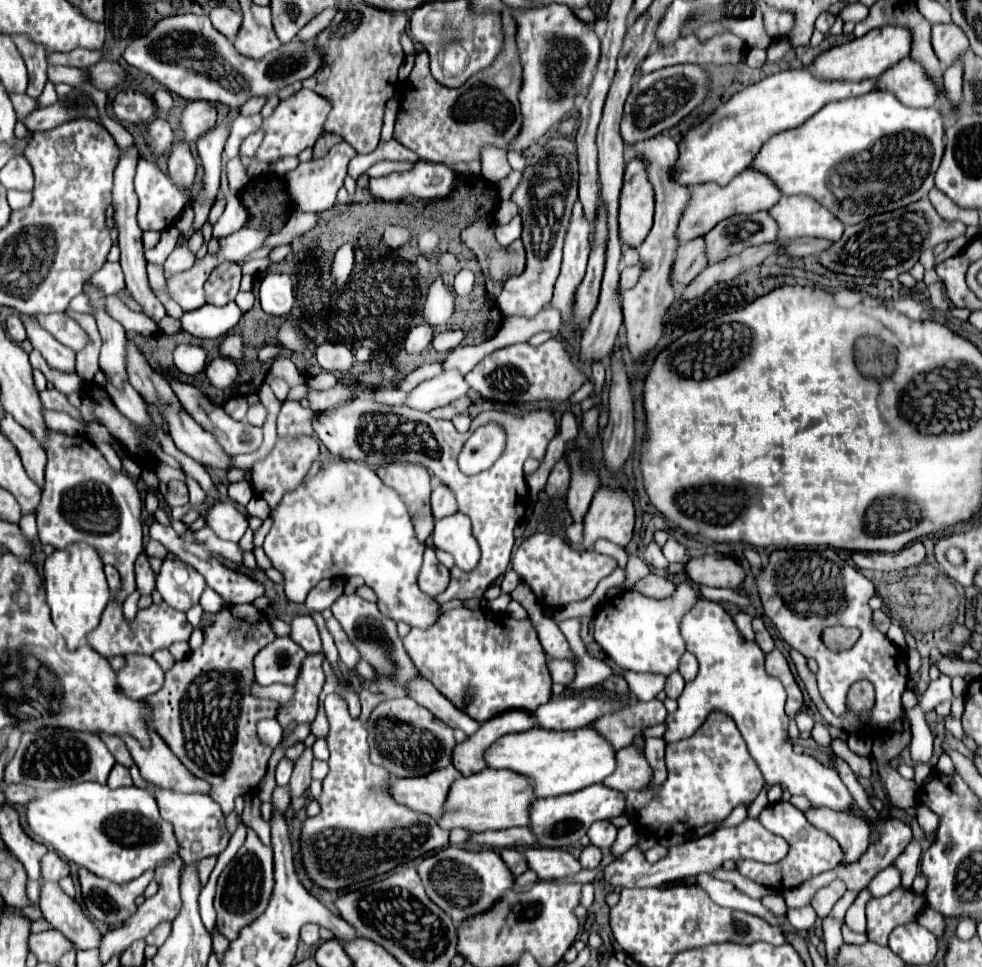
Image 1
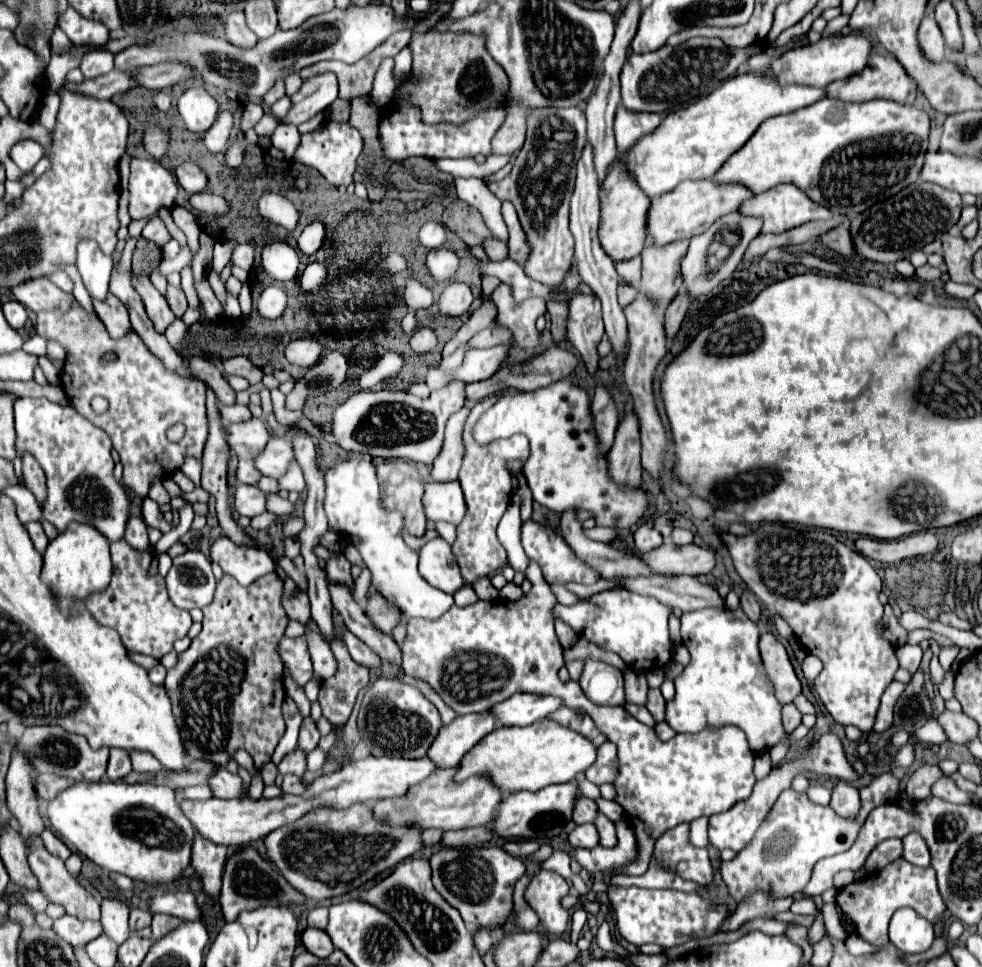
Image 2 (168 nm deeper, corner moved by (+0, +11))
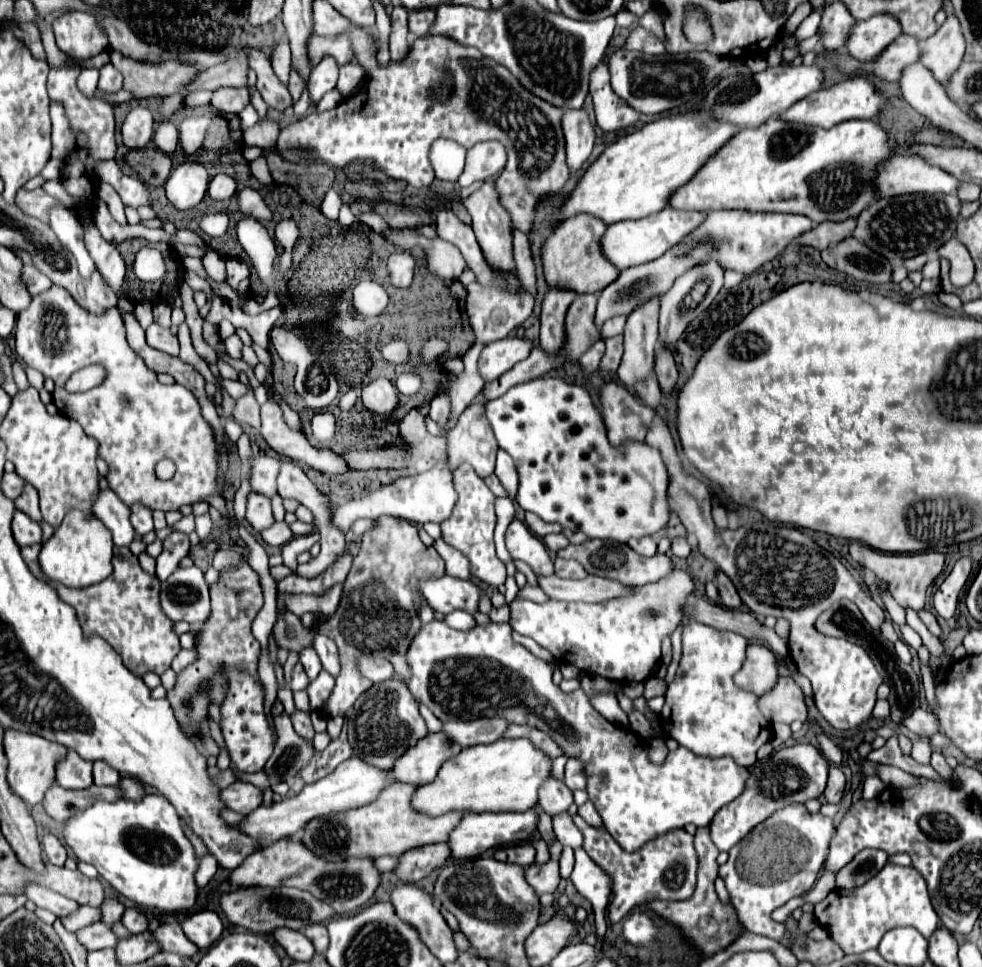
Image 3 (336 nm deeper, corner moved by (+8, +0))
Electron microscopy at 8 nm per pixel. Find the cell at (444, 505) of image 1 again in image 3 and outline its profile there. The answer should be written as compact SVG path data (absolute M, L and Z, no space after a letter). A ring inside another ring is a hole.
M471 403L459 415L455 429L449 431L449 471L455 471L461 463L471 463L481 477L493 473L499 445L495 443L483 407L485 403Z

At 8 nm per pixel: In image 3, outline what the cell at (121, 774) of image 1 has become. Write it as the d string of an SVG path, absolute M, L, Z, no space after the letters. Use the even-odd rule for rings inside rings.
M103 761L93 763L93 783L95 785L117 785L121 779L119 771L115 771L111 765Z

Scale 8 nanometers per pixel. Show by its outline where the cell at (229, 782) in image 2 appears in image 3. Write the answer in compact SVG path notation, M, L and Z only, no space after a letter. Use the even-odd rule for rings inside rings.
M235 781L227 789L223 789L221 795L223 795L223 801L229 805L229 809L243 815L249 815L251 811L255 811L255 807L259 807L263 801L263 791L243 781Z

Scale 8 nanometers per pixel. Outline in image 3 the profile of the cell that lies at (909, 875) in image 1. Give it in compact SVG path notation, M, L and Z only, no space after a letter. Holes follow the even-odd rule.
M863 849L847 867L835 873L835 885L839 889L855 889L873 879L887 863L887 853L879 849Z

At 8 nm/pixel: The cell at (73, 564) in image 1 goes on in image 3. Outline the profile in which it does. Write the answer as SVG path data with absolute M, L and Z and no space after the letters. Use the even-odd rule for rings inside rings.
M69 511L63 523L51 535L51 539L43 543L39 563L49 579L79 589L107 579L113 571L111 557L113 557L111 531L107 531L103 523L99 523L99 519L95 517L87 519L81 511Z

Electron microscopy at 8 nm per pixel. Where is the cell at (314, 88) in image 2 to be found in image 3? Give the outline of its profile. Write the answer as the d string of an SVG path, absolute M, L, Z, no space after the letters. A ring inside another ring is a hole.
M327 57L327 59L321 59L317 63L317 67L313 69L313 73L309 77L309 93L311 93L313 103L321 101L321 97L327 91L335 89L337 77L339 77L339 65L335 63L335 59Z

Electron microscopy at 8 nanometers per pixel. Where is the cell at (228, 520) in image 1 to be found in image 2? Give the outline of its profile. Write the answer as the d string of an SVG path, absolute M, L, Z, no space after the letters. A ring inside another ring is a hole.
M239 484L233 496L233 512L235 516L257 516L265 512L265 494L257 486Z

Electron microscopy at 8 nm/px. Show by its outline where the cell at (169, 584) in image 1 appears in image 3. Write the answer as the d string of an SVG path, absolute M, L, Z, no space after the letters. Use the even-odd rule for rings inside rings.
M199 567L177 569L161 583L161 607L171 621L203 625L211 613L209 585Z

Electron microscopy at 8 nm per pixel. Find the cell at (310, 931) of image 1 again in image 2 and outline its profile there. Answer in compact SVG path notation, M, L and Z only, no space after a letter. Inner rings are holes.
M319 906L319 908L313 908L307 916L307 924L311 928L325 928L327 926L327 908L325 906Z

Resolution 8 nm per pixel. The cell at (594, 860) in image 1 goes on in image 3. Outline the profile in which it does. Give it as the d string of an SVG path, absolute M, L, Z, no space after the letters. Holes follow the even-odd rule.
M567 813L567 815L553 815L553 833L555 833L555 837L557 837L557 841L559 841L561 845L579 849L581 843L583 843L583 835L581 835L581 831L573 825L569 813Z

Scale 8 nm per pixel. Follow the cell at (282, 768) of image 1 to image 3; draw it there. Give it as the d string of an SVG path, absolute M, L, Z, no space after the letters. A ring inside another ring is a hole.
M283 685L279 687L279 701L283 703L285 711L291 715L295 711L295 705L293 705L293 691L289 689L289 685Z

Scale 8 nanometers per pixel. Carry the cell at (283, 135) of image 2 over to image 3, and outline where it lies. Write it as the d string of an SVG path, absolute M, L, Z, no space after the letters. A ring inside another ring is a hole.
M263 119L263 121L255 123L255 127L249 127L247 131L243 131L243 143L267 149L269 145L273 145L277 141L279 131L281 131L279 123L275 123L271 119Z

